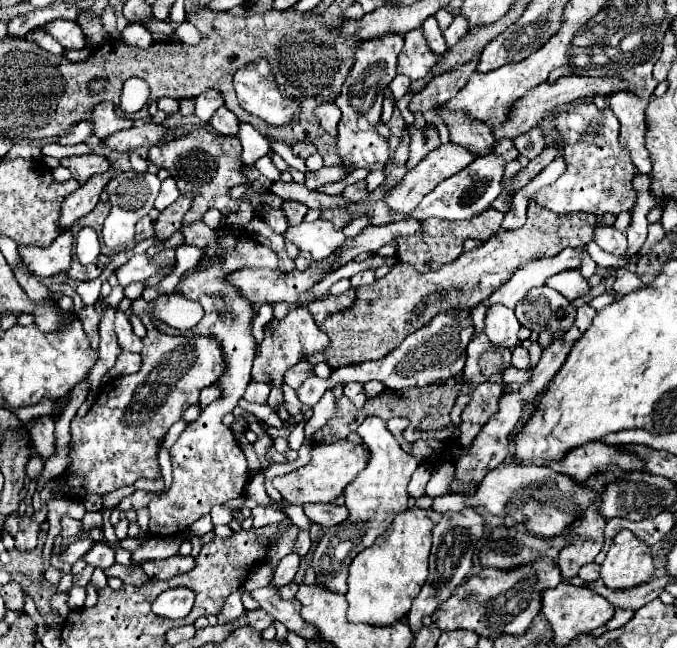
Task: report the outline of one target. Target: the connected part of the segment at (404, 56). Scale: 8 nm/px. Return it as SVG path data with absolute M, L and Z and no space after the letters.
M422 29L408 31L404 39L406 39L404 49L398 55L398 73L410 77L412 81L424 79L430 73L430 67L436 63L438 57L426 45Z

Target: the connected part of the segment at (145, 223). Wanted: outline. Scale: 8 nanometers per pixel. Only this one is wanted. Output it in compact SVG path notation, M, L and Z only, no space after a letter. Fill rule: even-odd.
M144 217L136 223L136 237L134 237L132 245L136 245L142 239L148 239L148 237L152 237L152 221L150 221L150 217Z

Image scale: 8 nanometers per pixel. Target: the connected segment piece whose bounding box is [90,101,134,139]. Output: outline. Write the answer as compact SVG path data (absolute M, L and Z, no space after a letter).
M104 101L100 105L96 105L96 109L92 111L90 121L94 123L94 135L100 137L100 139L106 139L116 131L130 129L134 125L132 119L120 117L114 103L104 103Z

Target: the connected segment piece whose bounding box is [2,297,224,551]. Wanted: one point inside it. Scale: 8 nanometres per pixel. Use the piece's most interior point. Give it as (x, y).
(117, 442)

